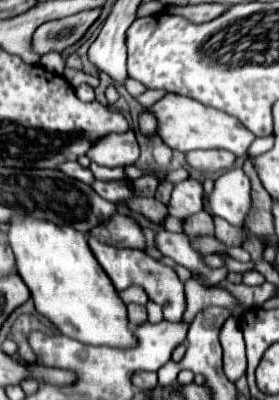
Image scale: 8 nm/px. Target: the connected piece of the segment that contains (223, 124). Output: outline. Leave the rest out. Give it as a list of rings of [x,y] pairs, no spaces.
[[[166,93],[160,101],[148,107],[158,123],[158,135],[160,139],[182,153],[188,153],[192,149],[226,149],[232,151],[236,157],[246,157],[248,147],[254,141],[254,135],[242,127],[238,119],[232,119],[232,115],[224,115],[222,111],[216,111],[214,107],[204,107],[202,103],[180,97],[176,93]]]

